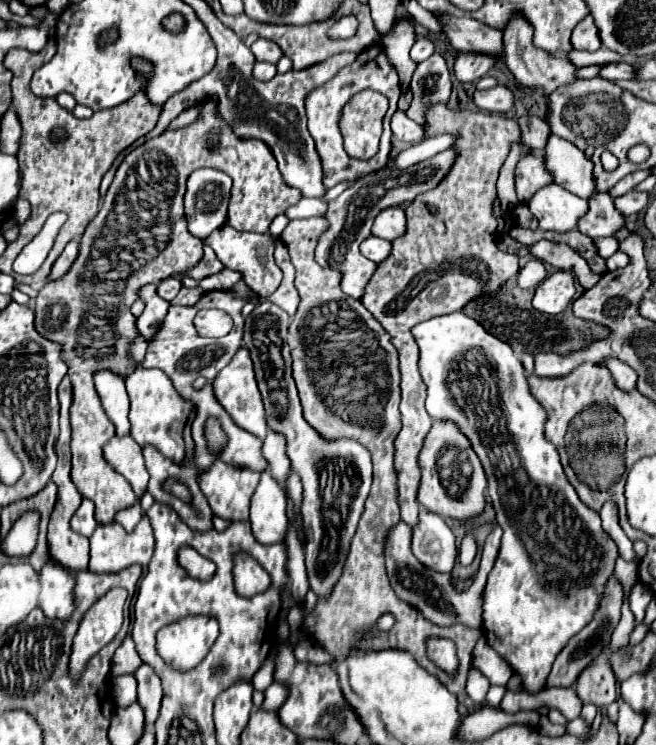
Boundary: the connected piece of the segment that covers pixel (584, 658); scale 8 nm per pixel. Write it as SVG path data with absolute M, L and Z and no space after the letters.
M611 575L609 581L605 583L605 591L603 591L601 603L599 603L599 607L597 607L591 623L587 623L581 633L573 635L569 639L569 643L565 645L565 649L557 655L557 659L553 663L553 669L549 673L549 679L547 679L547 687L571 687L577 681L577 677L581 675L581 671L609 645L613 629L617 627L617 619L621 617L623 599L625 599L625 589L619 583L619 579L615 575Z

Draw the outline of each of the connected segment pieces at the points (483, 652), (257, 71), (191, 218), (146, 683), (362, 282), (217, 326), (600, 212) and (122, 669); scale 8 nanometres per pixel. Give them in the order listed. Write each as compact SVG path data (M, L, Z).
M481 637L473 649L473 665L489 679L491 685L507 687L507 681L513 675L511 667L489 649L489 643L485 641L485 637Z
M255 61L253 63L253 77L257 81L269 81L273 79L277 73L277 67L271 65L271 63L265 63L265 61Z
M193 171L187 179L185 217L191 235L205 239L227 221L233 181L221 171Z
M145 663L135 671L135 679L137 679L137 701L143 705L143 709L147 709L147 719L145 721L153 723L157 719L161 697L163 697L161 679Z
M407 169L381 171L381 173L373 173L373 175L363 177L361 181L357 181L357 185L349 187L337 199L327 203L325 219L329 221L329 229L325 233L321 233L315 261L321 267L331 267L331 269L339 271L341 273L341 291L359 299L363 293L363 287L367 285L369 277L373 275L373 271L377 267L373 261L369 261L367 257L363 257L359 253L359 243L363 241L363 237L369 235L373 219L377 217L379 211L383 211L387 207L401 205L405 201L413 201L419 193L425 193L429 189L433 189L433 183L421 183L421 187L409 187Z
M201 309L195 315L194 325L201 337L223 337L223 335L227 335L231 331L233 321L223 311Z
M597 193L589 199L589 211L577 223L579 231L587 237L611 237L623 225L625 221L615 211L609 193Z
M127 635L123 639L123 643L117 647L113 661L111 661L111 671L113 675L125 675L125 673L133 673L139 665L141 665L141 657L135 651L135 643L133 639Z

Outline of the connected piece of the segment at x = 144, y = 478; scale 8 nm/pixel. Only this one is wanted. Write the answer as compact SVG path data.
M115 435L103 447L103 455L105 455L105 461L109 465L113 465L113 469L131 483L131 487L137 495L143 495L147 491L149 473L143 463L141 447L137 443L133 443L133 439L129 435L125 435L125 437Z

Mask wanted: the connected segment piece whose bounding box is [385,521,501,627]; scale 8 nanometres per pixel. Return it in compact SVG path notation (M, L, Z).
M403 521L397 523L397 527L393 527L393 531L385 537L385 565L387 565L387 575L391 581L391 587L397 595L401 595L401 599L405 603L411 603L413 607L417 607L421 613L425 613L425 617L437 625L455 625L455 623L463 623L467 627L481 627L481 593L487 581L487 573L491 571L495 559L497 559L497 551L499 551L499 539L501 539L501 529L495 527L483 545L483 555L477 575L475 575L475 583L463 591L457 593L451 587L451 581L447 581L445 573L437 573L437 571L429 571L427 567L423 567L411 553L411 527Z

